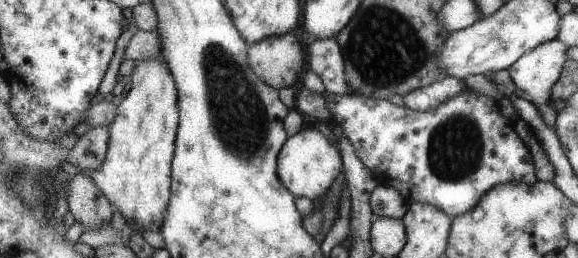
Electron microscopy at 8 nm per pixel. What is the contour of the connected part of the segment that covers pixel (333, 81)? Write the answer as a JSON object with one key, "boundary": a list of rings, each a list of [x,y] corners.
{"boundary":[[[309,39],[306,42],[306,59],[311,72],[322,80],[325,92],[334,95],[351,95],[343,69],[343,56],[337,40]]]}

